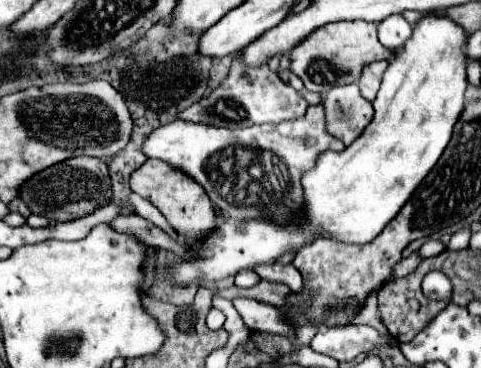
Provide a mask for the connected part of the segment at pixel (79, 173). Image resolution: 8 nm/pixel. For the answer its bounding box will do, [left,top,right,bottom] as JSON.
[19,156,111,222]

